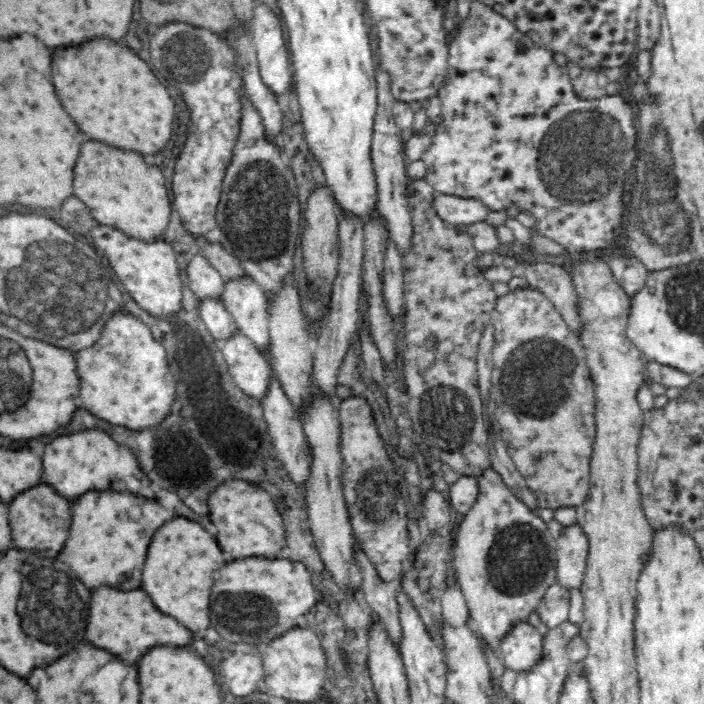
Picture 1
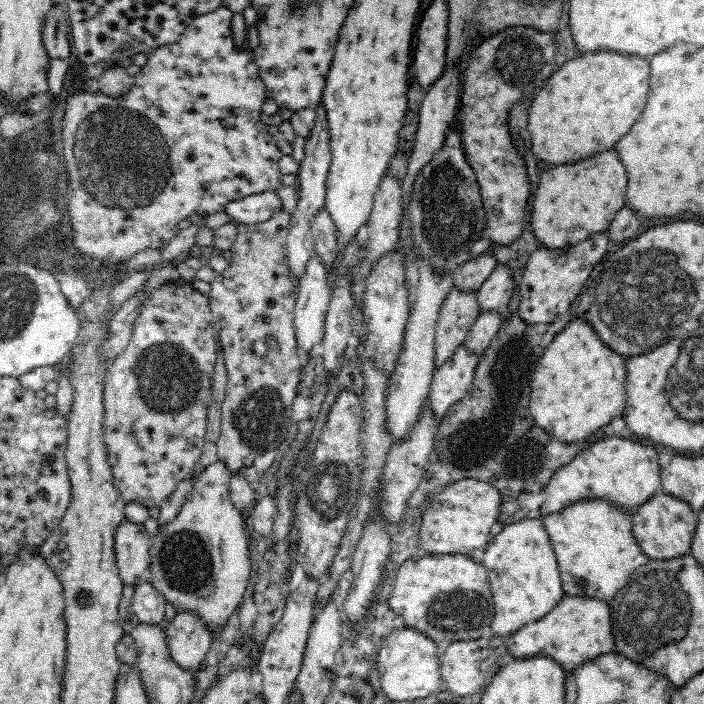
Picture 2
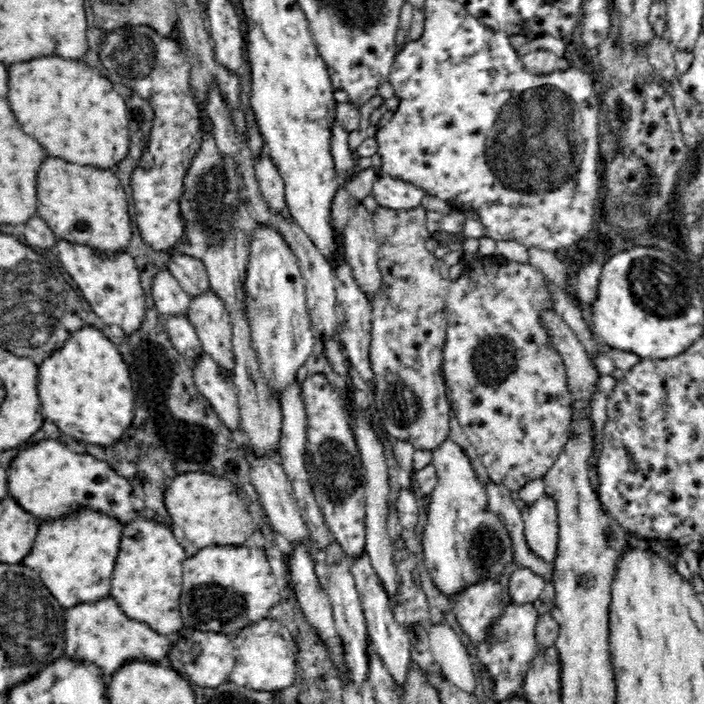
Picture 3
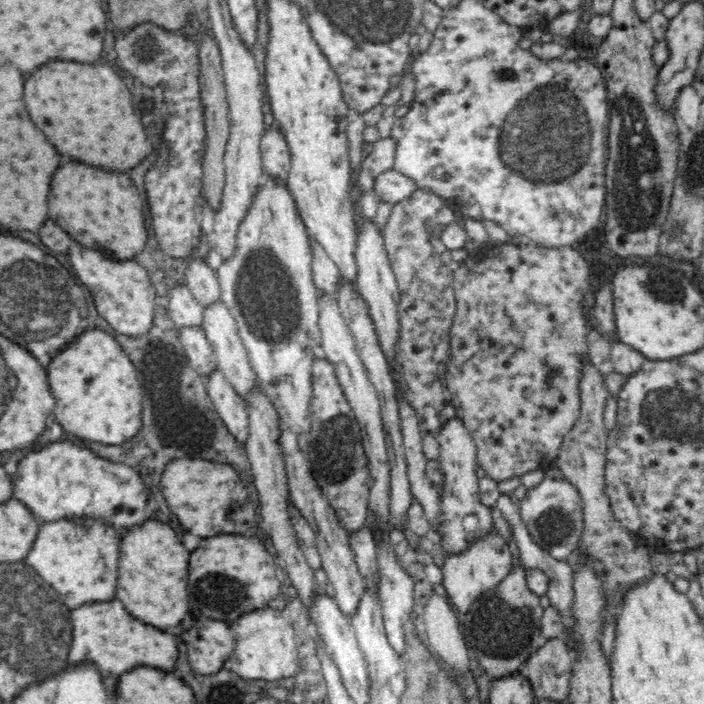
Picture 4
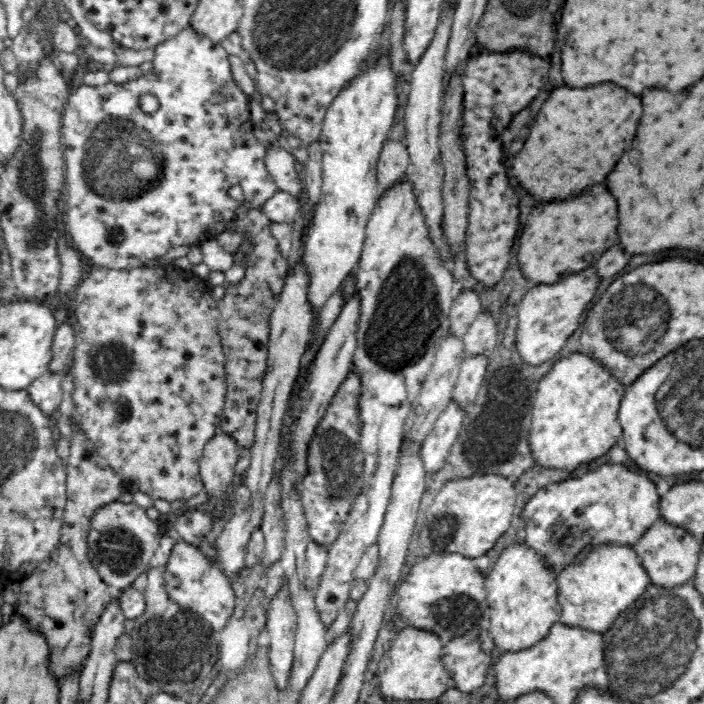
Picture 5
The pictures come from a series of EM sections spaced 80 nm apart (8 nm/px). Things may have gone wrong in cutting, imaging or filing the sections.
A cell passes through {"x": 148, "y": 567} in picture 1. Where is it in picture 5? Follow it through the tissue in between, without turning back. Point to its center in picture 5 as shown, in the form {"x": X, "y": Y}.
{"x": 523, "y": 604}

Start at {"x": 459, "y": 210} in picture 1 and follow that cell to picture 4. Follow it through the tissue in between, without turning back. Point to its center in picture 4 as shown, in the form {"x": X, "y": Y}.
{"x": 390, "y": 186}

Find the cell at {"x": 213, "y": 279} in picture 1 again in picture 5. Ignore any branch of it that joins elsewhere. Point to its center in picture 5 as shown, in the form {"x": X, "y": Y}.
{"x": 480, "y": 339}

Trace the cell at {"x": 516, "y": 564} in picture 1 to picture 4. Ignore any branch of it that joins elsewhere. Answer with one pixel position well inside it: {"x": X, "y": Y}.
{"x": 457, "y": 456}

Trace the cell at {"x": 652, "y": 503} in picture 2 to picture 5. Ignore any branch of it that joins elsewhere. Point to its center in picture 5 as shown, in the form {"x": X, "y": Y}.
{"x": 669, "y": 555}

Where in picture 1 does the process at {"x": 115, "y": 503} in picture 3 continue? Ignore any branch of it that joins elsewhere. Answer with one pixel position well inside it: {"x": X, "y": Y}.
{"x": 81, "y": 462}

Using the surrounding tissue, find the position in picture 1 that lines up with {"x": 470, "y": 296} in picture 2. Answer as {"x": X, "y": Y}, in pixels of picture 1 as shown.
{"x": 233, "y": 296}

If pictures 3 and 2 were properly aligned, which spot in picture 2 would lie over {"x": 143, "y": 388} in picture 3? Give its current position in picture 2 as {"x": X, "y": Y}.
{"x": 522, "y": 394}

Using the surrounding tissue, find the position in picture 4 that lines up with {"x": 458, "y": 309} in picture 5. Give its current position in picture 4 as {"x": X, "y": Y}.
{"x": 211, "y": 290}

